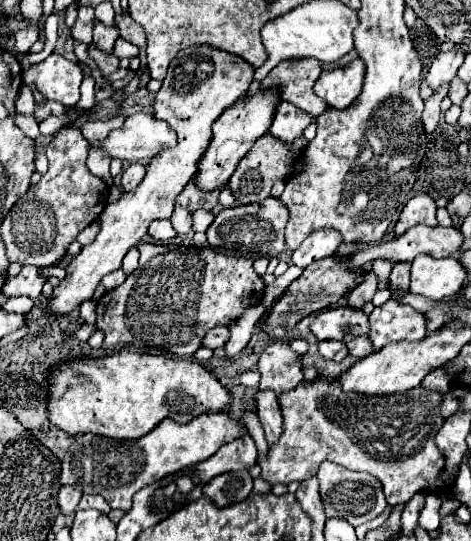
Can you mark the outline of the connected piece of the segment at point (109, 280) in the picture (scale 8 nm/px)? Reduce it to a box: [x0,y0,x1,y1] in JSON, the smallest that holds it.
[102,269,126,291]

